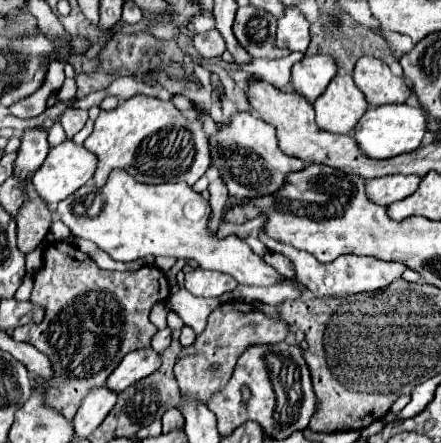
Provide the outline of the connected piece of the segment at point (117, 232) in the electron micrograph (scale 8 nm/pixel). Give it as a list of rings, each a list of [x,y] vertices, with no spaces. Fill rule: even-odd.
[[[116,169],[114,173],[110,173],[104,187],[96,189],[96,185],[90,181],[90,185],[80,187],[76,193],[60,201],[54,213],[72,231],[74,237],[96,243],[102,251],[118,261],[134,261],[148,255],[166,255],[174,259],[194,259],[200,263],[202,269],[228,273],[242,285],[270,287],[288,281],[274,267],[264,263],[262,257],[254,255],[242,239],[228,237],[224,241],[218,241],[214,235],[210,235],[206,229],[210,205],[186,183],[144,185],[134,181],[126,171]],[[96,193],[98,215],[92,217],[88,211],[96,199]]]

